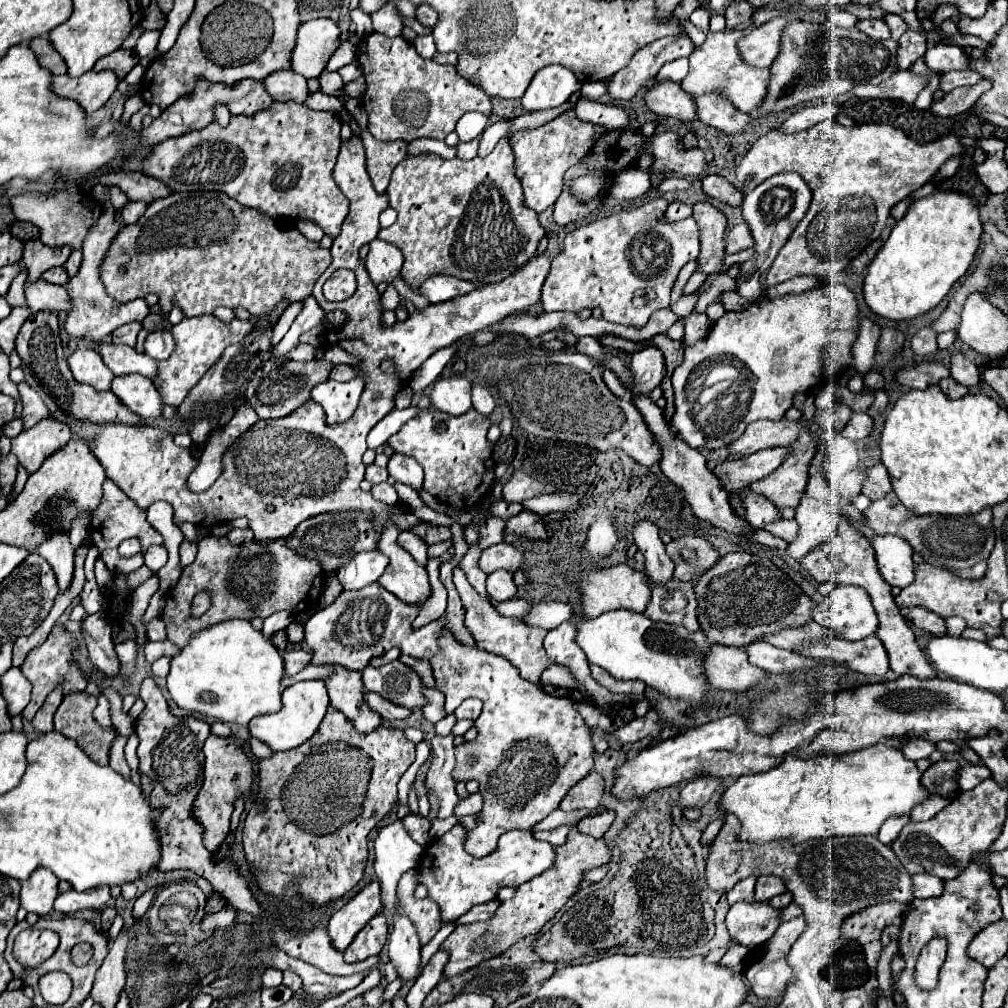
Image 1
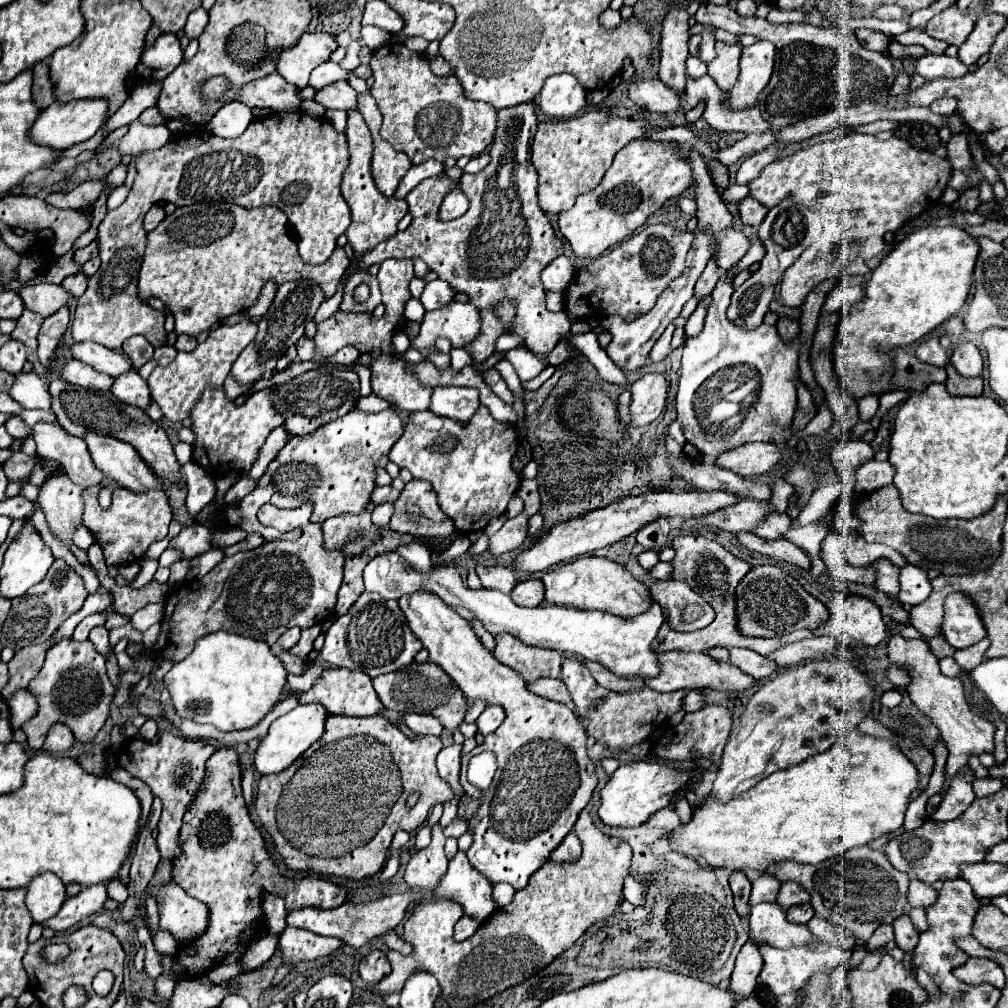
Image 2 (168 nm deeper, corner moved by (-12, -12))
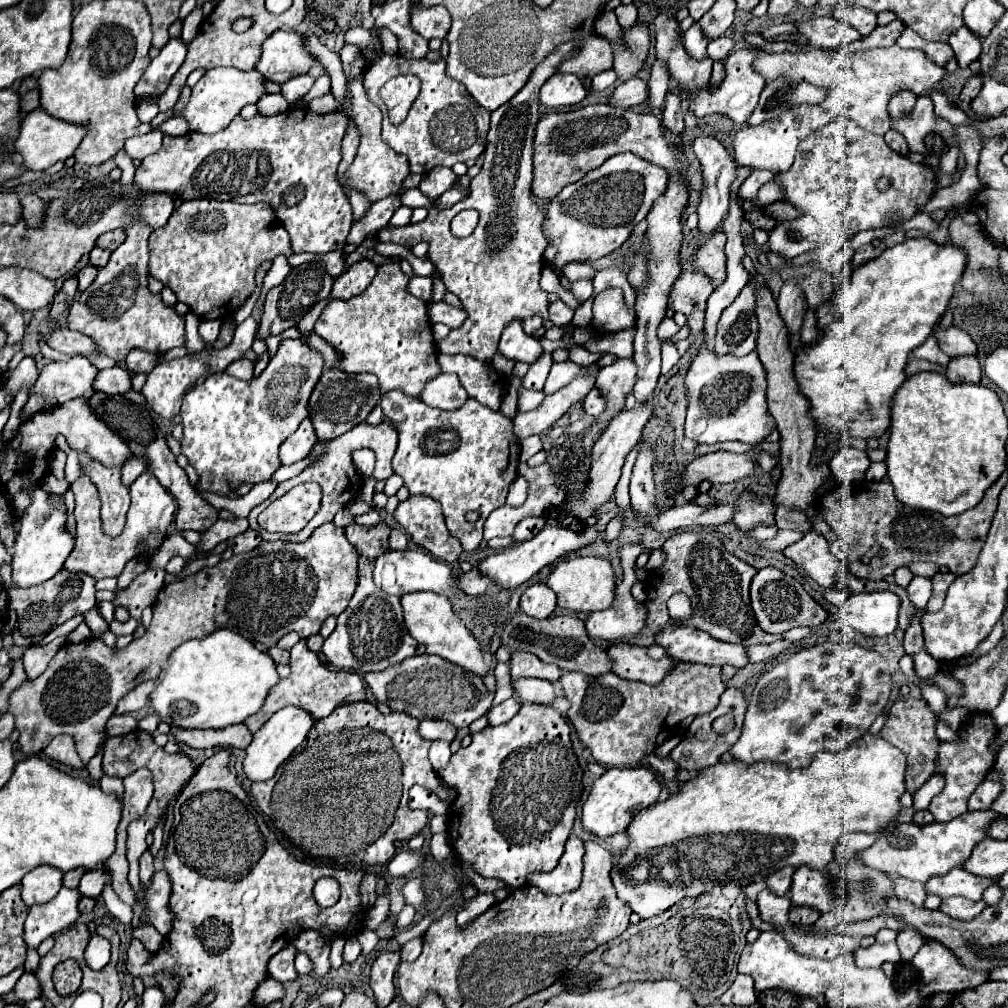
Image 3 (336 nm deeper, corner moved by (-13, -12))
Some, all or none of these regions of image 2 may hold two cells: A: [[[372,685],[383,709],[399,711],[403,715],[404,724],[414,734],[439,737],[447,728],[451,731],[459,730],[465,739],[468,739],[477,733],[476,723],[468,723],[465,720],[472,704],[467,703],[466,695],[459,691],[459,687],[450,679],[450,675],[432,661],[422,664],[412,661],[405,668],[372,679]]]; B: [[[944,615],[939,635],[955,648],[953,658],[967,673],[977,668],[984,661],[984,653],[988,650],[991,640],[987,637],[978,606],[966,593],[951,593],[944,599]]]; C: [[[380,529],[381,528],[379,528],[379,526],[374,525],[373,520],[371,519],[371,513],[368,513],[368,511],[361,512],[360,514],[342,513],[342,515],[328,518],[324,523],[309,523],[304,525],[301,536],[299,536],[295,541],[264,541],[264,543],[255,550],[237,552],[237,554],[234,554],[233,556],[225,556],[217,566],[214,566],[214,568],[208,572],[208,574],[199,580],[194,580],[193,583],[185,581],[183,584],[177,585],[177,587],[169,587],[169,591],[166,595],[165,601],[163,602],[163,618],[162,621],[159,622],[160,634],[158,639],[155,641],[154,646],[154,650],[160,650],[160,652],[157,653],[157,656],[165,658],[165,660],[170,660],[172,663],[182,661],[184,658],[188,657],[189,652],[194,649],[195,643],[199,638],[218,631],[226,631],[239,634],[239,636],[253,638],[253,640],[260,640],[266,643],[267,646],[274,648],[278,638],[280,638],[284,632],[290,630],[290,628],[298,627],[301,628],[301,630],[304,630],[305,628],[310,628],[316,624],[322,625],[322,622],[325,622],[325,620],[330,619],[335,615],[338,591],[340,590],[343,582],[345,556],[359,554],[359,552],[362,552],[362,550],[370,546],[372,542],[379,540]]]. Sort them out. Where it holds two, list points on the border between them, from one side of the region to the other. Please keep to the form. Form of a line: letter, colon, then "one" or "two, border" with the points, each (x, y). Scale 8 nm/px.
A: two, border (403, 715), (406, 712), (430, 713), (445, 728)
B: two, border (986, 637), (967, 647), (955, 650)
C: two, border (322, 523), (324, 545), (327, 548), (336, 548), (345, 555)

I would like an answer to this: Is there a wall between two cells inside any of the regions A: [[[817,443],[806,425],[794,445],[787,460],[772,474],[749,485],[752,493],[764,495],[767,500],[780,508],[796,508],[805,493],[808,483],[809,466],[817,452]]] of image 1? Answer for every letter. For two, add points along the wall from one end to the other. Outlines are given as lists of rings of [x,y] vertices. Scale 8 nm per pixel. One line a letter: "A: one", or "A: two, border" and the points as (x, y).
A: one

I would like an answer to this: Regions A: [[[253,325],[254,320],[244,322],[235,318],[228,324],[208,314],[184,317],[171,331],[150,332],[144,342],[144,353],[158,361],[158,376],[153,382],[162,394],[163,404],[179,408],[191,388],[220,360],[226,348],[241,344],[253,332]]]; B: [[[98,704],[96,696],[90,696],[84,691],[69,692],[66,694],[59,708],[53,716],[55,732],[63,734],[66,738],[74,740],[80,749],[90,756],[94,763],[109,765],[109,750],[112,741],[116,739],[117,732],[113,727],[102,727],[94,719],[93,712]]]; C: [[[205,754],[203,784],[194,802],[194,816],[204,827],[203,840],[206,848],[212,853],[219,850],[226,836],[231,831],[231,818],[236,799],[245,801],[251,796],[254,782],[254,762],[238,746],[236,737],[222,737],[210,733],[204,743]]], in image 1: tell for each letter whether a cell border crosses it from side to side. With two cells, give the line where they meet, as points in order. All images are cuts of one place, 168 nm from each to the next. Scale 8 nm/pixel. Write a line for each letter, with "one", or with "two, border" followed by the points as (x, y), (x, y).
A: two, border (171, 330), (174, 349), (165, 359), (158, 361)
B: one
C: one

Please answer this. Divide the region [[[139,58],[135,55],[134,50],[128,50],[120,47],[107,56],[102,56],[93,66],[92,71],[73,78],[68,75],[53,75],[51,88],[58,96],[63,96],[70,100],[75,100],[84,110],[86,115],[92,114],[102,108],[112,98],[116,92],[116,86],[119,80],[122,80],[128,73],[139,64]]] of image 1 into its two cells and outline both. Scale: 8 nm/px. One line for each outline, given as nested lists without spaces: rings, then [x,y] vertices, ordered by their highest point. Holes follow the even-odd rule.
[[[120,47],[118,50],[110,52],[109,55],[99,58],[94,64],[92,71],[112,70],[116,72],[118,79],[122,80],[139,63],[139,58],[135,55],[134,50]]]
[[[89,71],[73,78],[68,75],[53,75],[51,88],[58,96],[75,100],[86,115],[102,108],[112,98],[119,84],[116,72]]]

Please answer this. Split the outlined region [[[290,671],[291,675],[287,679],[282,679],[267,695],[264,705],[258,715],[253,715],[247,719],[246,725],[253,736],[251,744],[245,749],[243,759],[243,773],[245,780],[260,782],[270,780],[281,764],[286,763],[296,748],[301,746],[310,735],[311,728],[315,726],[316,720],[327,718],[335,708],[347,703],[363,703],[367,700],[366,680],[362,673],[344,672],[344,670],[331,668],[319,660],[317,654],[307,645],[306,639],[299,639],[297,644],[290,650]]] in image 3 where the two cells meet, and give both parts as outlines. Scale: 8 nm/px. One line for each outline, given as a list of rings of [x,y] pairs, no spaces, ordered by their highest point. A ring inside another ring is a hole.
[[[299,639],[290,650],[290,671],[287,679],[282,679],[267,695],[264,705],[258,715],[247,719],[246,725],[249,732],[256,734],[263,724],[282,708],[297,706],[309,712],[316,720],[327,718],[335,708],[347,703],[363,703],[367,700],[366,680],[362,673],[344,672],[344,670],[331,668],[319,660],[317,654],[307,645],[306,639]]]
[[[286,706],[275,712],[256,734],[252,734],[252,742],[244,750],[246,755],[242,765],[245,780],[260,782],[273,778],[279,766],[286,763],[296,753],[296,748],[306,741],[315,722],[314,716],[297,706]]]

